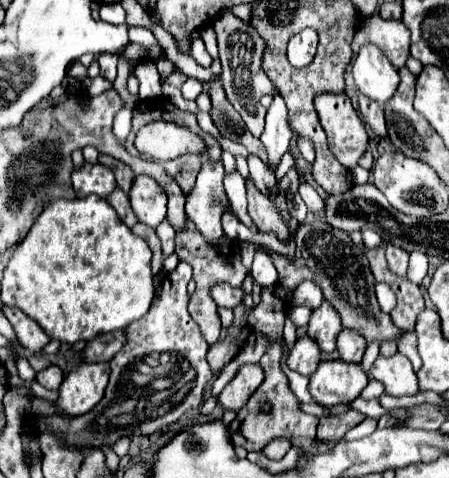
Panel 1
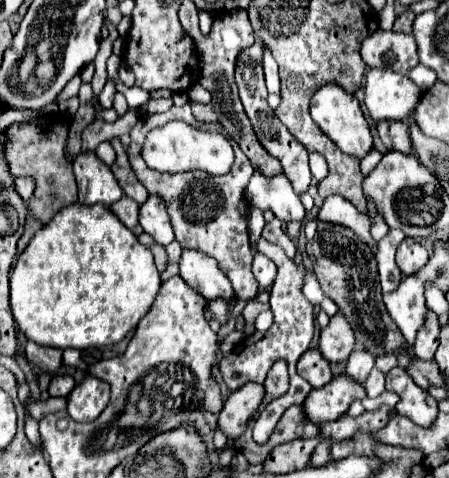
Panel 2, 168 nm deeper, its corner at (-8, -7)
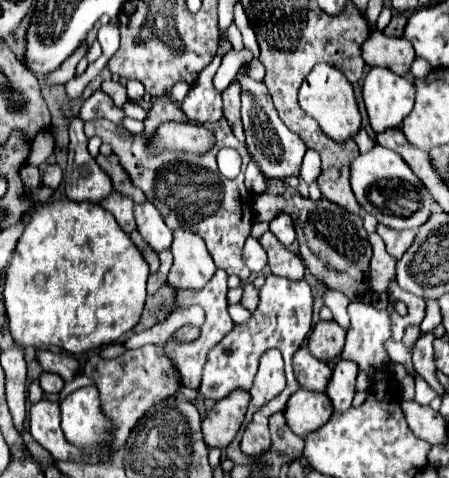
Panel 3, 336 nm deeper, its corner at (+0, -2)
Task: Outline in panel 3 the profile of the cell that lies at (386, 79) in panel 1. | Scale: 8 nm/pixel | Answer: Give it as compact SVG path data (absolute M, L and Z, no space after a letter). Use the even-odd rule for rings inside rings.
M372 67L362 87L364 105L370 125L376 133L400 127L414 107L414 85L408 77L400 77L388 69Z

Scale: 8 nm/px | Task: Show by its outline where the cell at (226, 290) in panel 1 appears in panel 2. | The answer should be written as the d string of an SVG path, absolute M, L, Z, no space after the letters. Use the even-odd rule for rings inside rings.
M182 252L180 276L206 300L228 300L234 302L234 290L230 280L222 274L216 260L204 256L202 252Z

